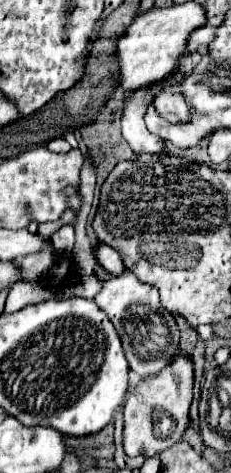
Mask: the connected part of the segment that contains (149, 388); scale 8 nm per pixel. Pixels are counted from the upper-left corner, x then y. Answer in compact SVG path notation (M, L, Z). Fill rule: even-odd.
M177 353L175 361L167 369L163 369L159 375L151 379L143 379L133 391L127 393L123 405L125 453L129 457L137 457L137 455L151 457L155 453L165 451L169 445L175 445L187 429L191 399L193 399L193 365L189 359ZM159 415L161 415L161 423L159 423Z

